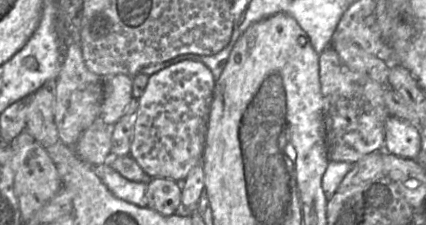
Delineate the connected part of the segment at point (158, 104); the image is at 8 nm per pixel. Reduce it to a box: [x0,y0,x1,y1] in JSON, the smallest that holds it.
[130,60,214,181]

